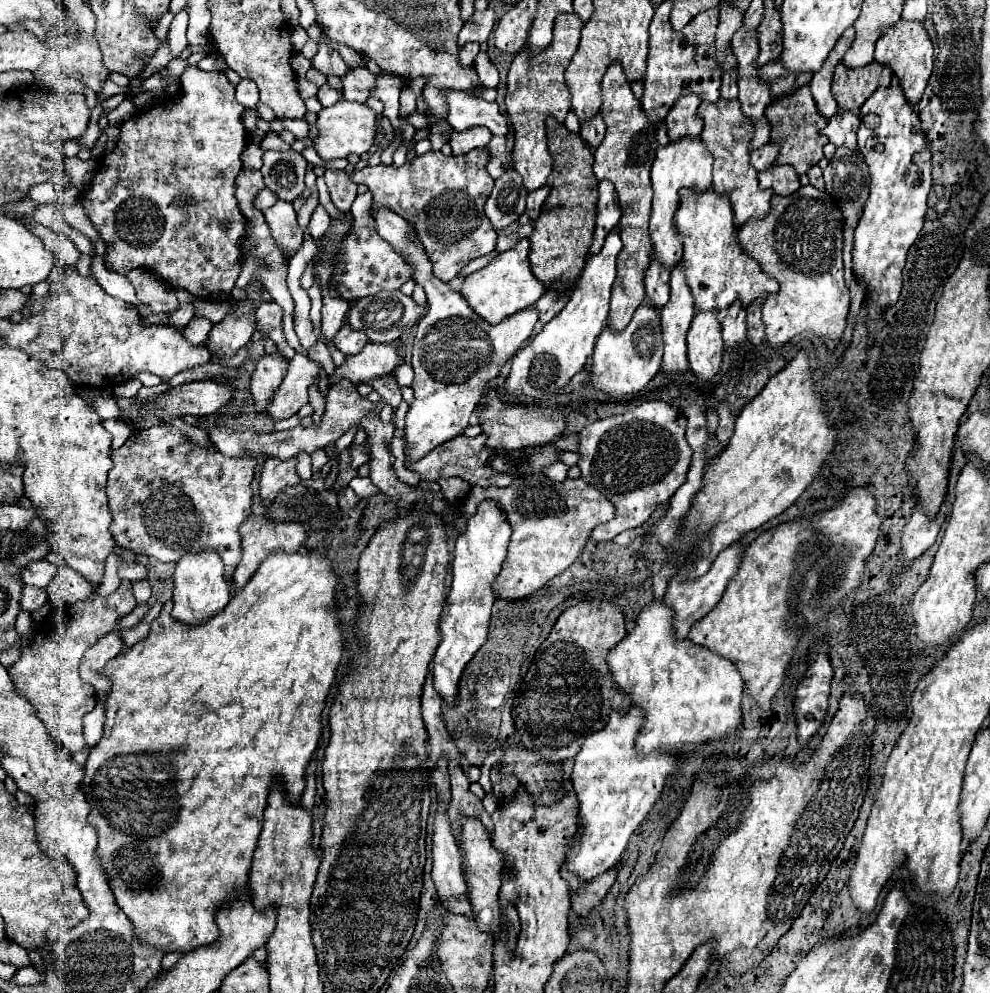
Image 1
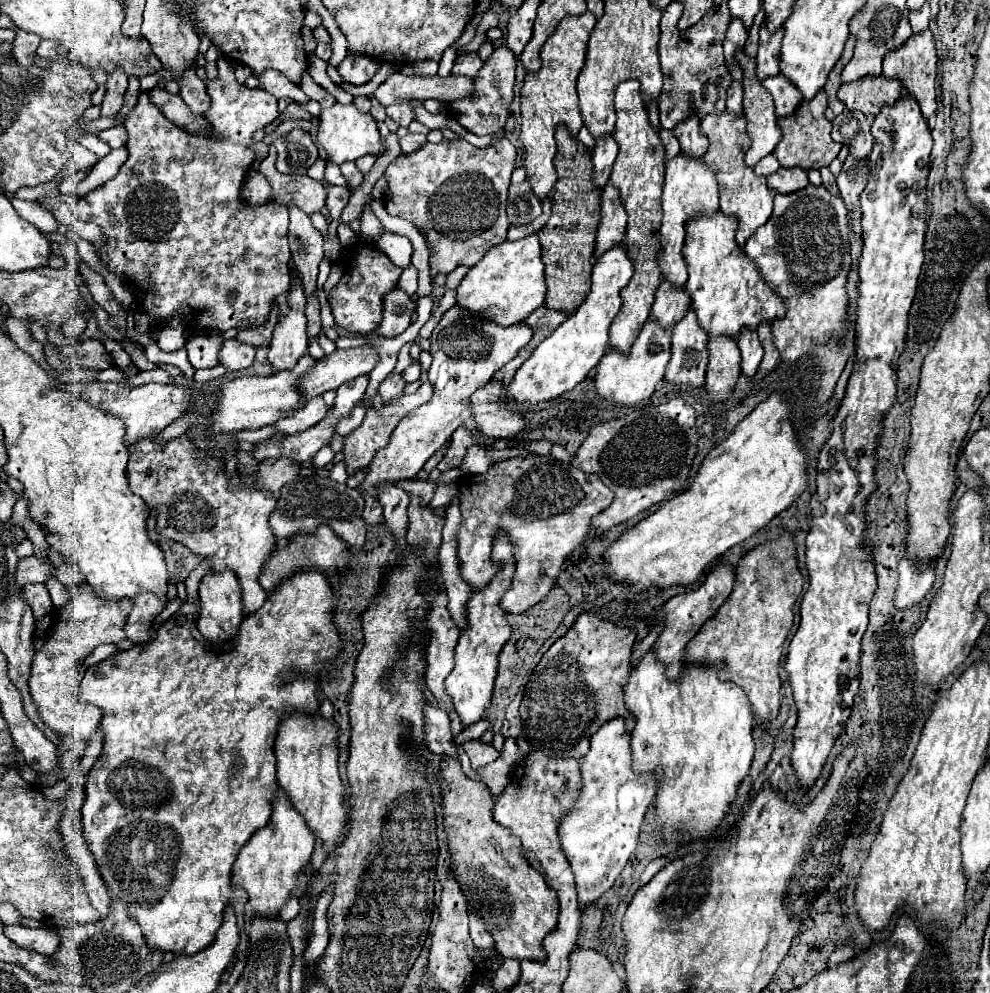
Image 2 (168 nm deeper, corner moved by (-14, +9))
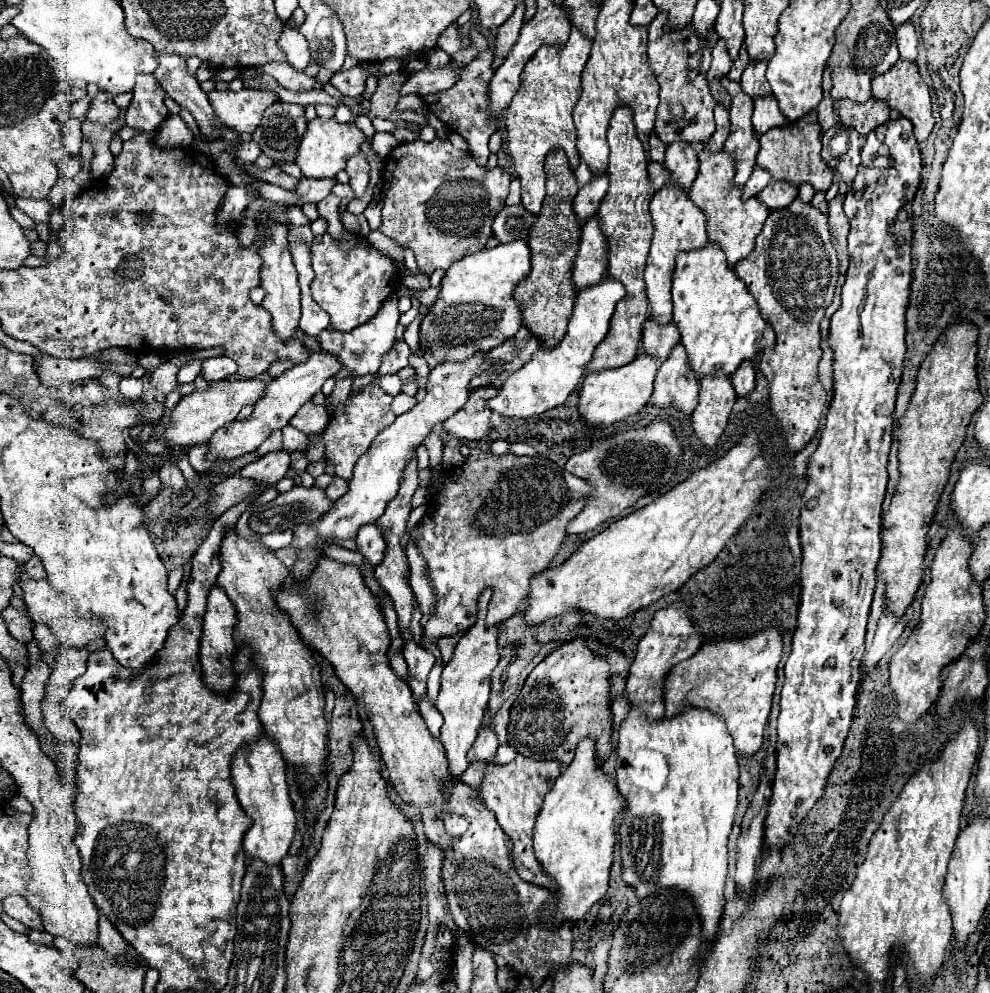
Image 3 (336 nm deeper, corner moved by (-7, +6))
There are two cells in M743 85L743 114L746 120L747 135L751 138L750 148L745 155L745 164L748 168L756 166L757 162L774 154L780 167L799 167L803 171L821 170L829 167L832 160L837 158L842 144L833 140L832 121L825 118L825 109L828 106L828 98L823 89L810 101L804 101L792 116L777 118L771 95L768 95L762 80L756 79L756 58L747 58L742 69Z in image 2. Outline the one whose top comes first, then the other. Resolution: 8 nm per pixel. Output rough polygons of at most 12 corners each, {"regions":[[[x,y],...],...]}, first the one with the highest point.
{"regions":[[[742,72],[742,116],[751,138],[745,164],[772,154],[782,134],[772,97],[756,79]],[[823,89],[777,119],[780,167],[829,167],[842,144]]]}

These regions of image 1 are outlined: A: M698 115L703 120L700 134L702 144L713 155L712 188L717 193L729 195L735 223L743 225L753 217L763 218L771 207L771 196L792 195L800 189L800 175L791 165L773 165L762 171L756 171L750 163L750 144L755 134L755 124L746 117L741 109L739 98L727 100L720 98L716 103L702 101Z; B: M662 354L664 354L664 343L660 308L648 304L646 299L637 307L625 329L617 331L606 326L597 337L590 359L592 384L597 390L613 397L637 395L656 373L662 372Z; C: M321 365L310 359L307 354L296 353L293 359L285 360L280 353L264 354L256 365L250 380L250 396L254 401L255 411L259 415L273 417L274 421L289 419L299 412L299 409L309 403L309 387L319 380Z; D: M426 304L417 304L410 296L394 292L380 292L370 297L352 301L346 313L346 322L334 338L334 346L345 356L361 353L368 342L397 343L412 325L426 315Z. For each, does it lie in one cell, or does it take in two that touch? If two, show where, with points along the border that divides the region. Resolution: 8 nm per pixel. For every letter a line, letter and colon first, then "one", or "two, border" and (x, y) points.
A: two, border (758, 172), (758, 185), (761, 188), (771, 188), (774, 193)
B: one
C: two, border (288, 362), (282, 381), (275, 389), (266, 409), (267, 412)
D: two, border (347, 321), (348, 326), (352, 330), (360, 330), (369, 341)

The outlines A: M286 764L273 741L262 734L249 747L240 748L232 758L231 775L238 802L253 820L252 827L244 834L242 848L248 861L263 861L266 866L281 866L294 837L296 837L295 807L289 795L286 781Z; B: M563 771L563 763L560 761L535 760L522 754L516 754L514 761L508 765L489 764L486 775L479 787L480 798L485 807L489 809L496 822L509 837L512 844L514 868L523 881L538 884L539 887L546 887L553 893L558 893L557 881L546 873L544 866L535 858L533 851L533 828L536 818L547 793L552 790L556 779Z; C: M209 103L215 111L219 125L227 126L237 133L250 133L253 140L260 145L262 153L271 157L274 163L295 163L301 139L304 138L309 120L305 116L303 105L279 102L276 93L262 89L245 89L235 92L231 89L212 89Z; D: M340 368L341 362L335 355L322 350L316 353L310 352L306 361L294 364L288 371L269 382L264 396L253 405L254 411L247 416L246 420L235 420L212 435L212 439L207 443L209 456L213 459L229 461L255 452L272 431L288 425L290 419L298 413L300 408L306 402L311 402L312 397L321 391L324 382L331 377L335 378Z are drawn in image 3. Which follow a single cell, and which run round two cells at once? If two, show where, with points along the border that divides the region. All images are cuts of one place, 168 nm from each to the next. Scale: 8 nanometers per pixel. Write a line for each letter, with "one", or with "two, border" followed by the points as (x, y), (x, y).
A: one
B: one
C: two, border (277, 101), (263, 113), (261, 121), (253, 134)
D: one

